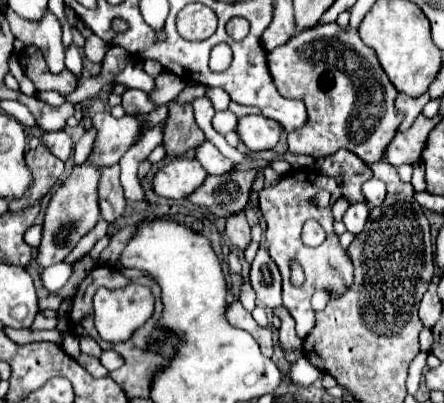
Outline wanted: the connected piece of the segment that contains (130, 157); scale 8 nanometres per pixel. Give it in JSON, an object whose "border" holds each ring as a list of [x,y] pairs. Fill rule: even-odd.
{"border":[[[162,120],[159,125],[155,125],[155,127],[153,127],[139,143],[135,143],[119,161],[119,165],[121,165],[121,185],[123,185],[123,193],[125,193],[125,199],[127,199],[127,201],[147,201],[145,191],[143,191],[143,187],[141,187],[141,183],[139,183],[139,163],[161,143],[165,121],[166,120]]]}

